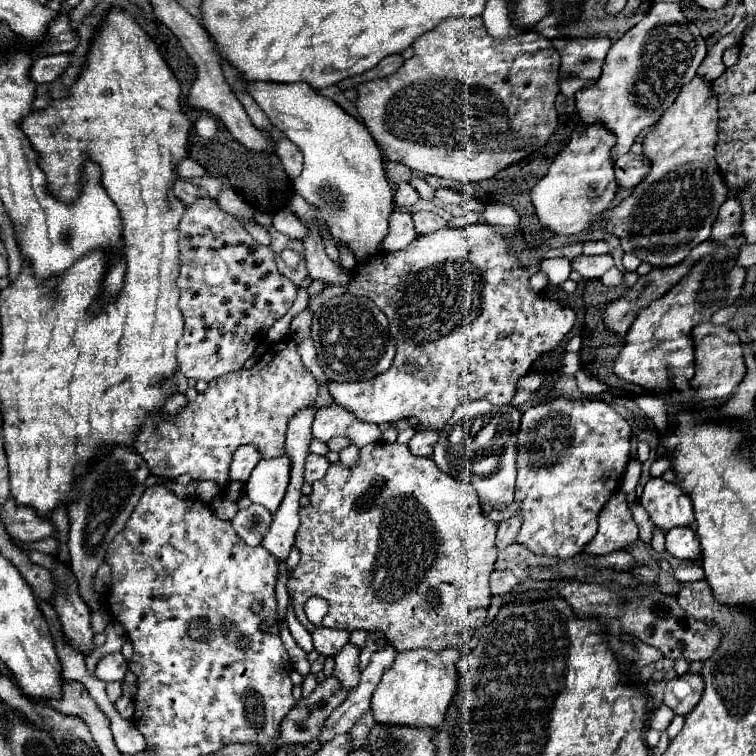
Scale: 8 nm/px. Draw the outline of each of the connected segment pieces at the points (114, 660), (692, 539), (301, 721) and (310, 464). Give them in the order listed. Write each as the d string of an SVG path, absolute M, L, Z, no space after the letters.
M114 652L114 654L106 654L104 658L100 658L94 674L104 682L116 682L124 678L126 670L128 670L126 658L120 652Z
M672 528L666 534L666 550L678 560L698 560L700 558L700 540L692 528Z
M334 676L326 678L308 698L298 700L296 708L290 710L282 722L278 742L286 746L316 740L324 726L324 720L332 714L334 708L344 702L346 696L348 692L338 684Z
M316 454L306 456L306 464L304 464L304 482L312 484L312 482L324 478L328 466L330 466L330 462L328 462L324 456L316 456Z

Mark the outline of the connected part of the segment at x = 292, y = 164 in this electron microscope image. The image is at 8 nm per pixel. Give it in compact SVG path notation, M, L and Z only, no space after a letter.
M280 140L276 142L276 156L280 158L284 170L288 176L298 176L302 172L302 154L298 150L296 144L292 144L290 140Z

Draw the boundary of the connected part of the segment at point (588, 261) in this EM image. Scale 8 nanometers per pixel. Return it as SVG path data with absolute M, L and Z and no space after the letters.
M602 254L602 256L578 256L572 260L572 270L580 272L582 278L592 280L592 278L600 278L608 268L614 266L614 260L610 254Z

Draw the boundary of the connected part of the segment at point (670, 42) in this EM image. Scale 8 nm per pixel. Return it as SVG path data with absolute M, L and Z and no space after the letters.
M654 2L652 10L640 24L630 28L618 42L612 44L602 76L594 86L576 92L576 108L584 126L600 124L616 136L612 160L630 152L638 134L654 126L666 108L676 100L682 86L688 84L702 64L708 48L700 30L686 20L678 4Z

